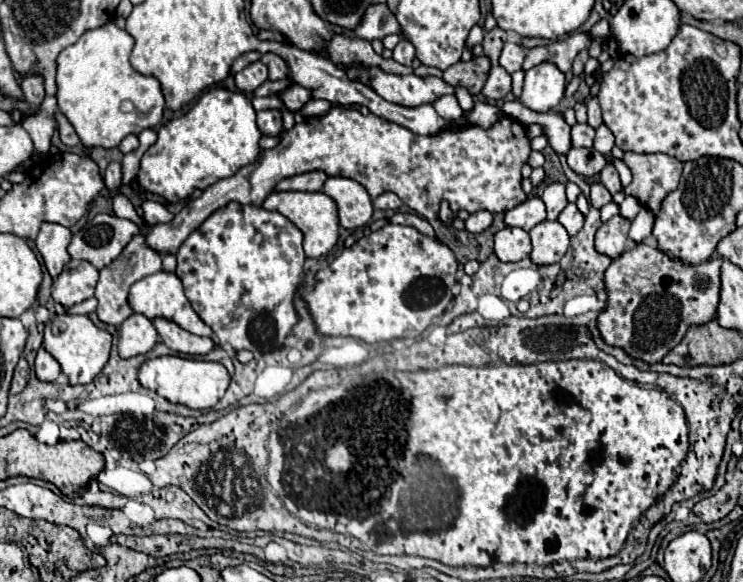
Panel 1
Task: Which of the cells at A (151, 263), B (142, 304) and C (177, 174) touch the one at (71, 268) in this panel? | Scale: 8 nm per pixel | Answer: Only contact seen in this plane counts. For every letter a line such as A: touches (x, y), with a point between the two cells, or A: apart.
A: touches (97, 282)
B: apart
C: apart

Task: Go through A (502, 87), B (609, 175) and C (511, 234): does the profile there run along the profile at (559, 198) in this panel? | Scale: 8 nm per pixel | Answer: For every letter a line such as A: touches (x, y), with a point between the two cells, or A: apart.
A: apart
B: apart
C: apart

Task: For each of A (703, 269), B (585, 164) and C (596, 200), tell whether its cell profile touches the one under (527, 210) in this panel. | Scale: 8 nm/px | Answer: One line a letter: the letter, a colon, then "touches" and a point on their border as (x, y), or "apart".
A: apart
B: apart
C: apart

